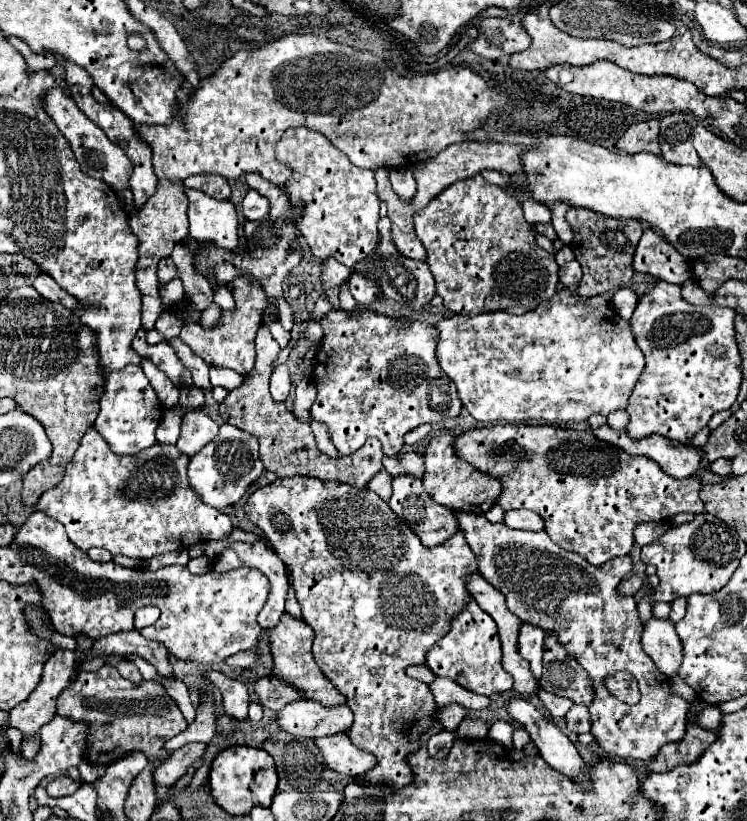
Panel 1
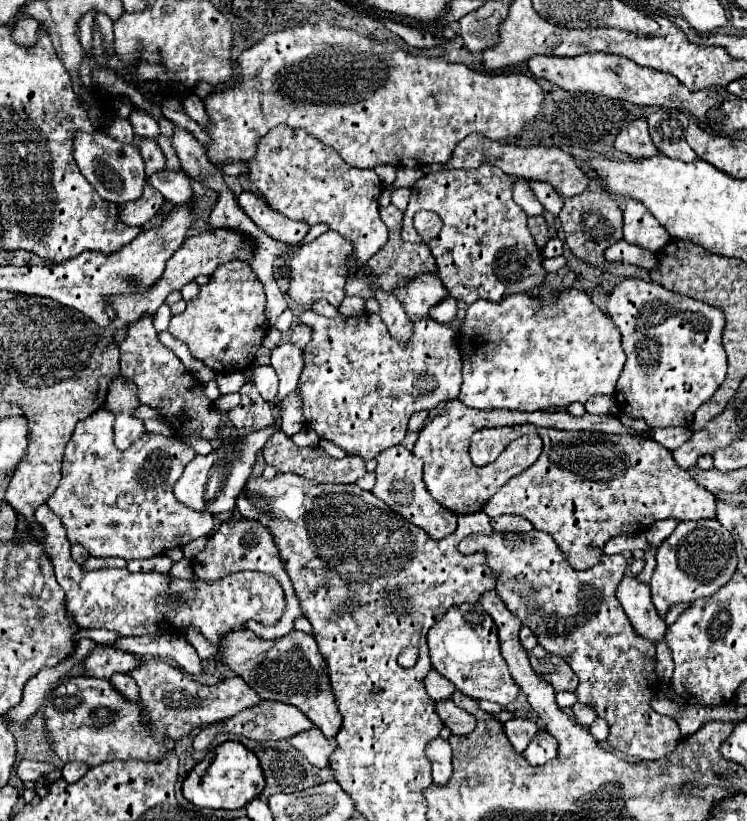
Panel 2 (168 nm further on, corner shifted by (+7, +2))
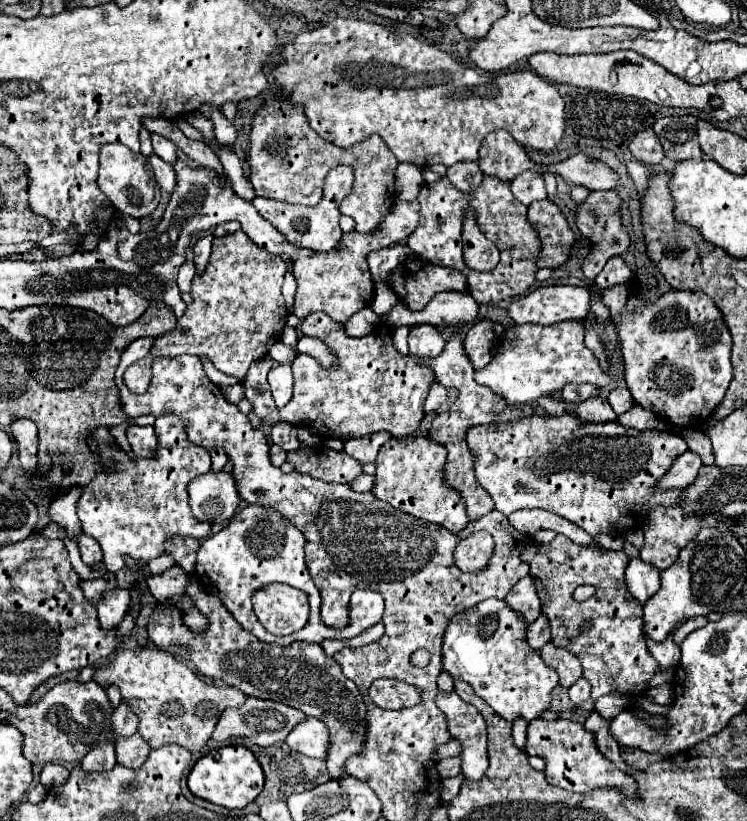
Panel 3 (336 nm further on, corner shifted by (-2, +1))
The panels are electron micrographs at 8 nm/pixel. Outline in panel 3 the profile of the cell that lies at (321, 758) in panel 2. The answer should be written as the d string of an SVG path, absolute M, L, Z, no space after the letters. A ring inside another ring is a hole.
M305 716L303 722L299 722L299 726L295 726L295 730L291 730L291 734L287 736L285 742L295 752L325 760L329 732L321 720Z

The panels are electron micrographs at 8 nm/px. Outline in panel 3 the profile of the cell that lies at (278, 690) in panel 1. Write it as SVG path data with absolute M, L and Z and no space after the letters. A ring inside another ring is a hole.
M153 648L119 652L111 662L105 662L95 670L93 680L103 688L119 688L123 700L139 718L137 732L151 748L159 748L163 744L179 744L189 752L199 752L211 738L219 714L227 706L241 706L247 698L233 686L217 688L203 682L185 662Z

